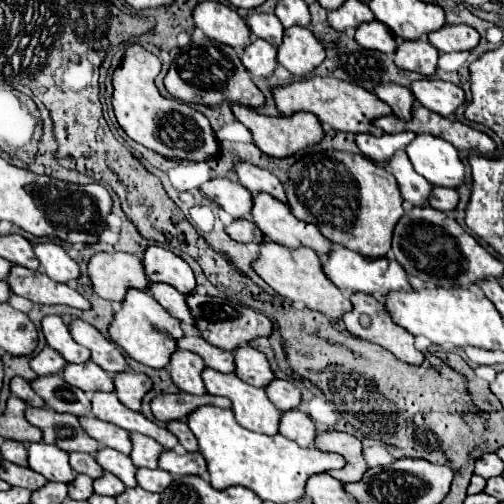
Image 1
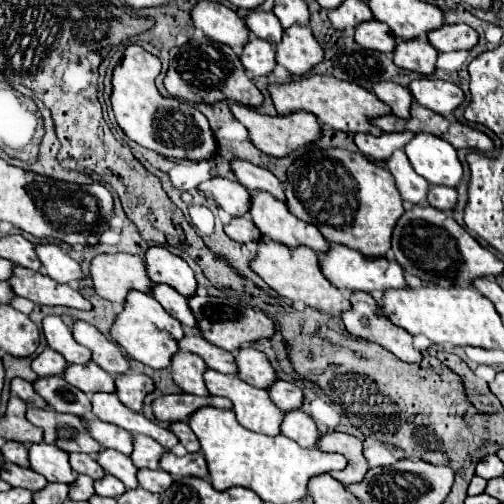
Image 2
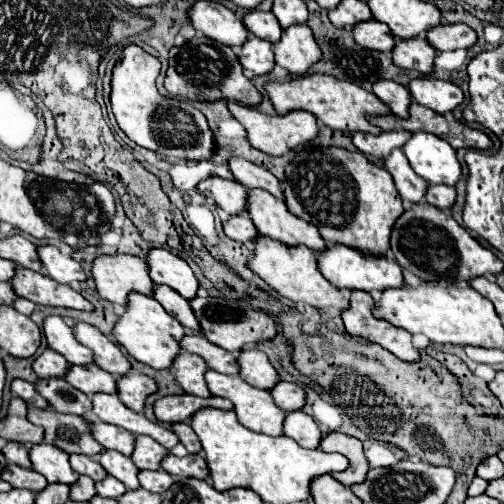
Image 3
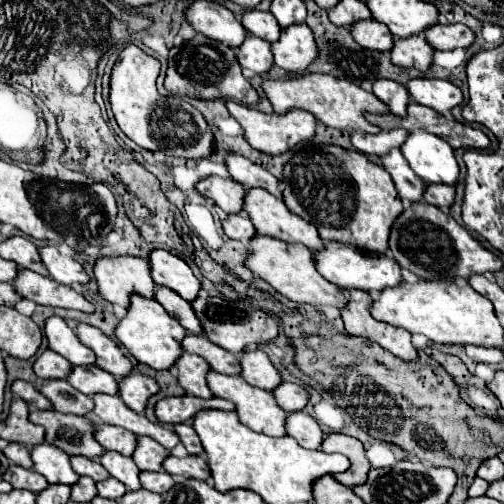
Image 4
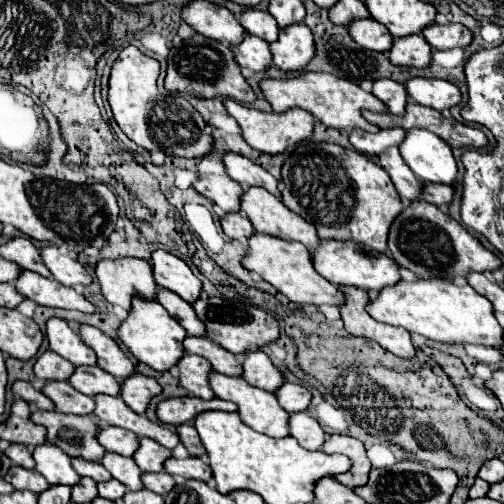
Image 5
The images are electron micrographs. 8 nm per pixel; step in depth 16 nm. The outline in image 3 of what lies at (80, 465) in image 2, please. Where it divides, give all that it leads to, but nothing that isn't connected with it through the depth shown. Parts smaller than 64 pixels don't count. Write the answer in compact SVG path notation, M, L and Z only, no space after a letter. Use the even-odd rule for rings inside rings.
M70 456L70 464L78 474L86 474L92 480L104 480L108 472L94 460L88 460L88 456Z

